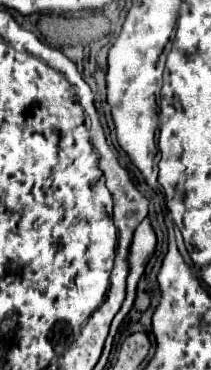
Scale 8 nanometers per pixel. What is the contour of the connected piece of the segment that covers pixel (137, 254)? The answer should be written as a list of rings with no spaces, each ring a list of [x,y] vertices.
[[[144,219],[136,231],[134,231],[134,237],[132,237],[132,243],[130,243],[130,249],[128,249],[128,265],[130,265],[130,271],[128,271],[128,287],[126,287],[126,299],[122,303],[122,309],[118,311],[118,315],[114,317],[112,321],[112,335],[114,331],[118,329],[118,325],[122,323],[122,319],[128,315],[128,311],[132,309],[132,303],[134,303],[134,297],[136,297],[136,285],[144,273],[144,267],[150,259],[150,255],[154,253],[154,247],[156,247],[156,235],[150,227],[150,221]]]

